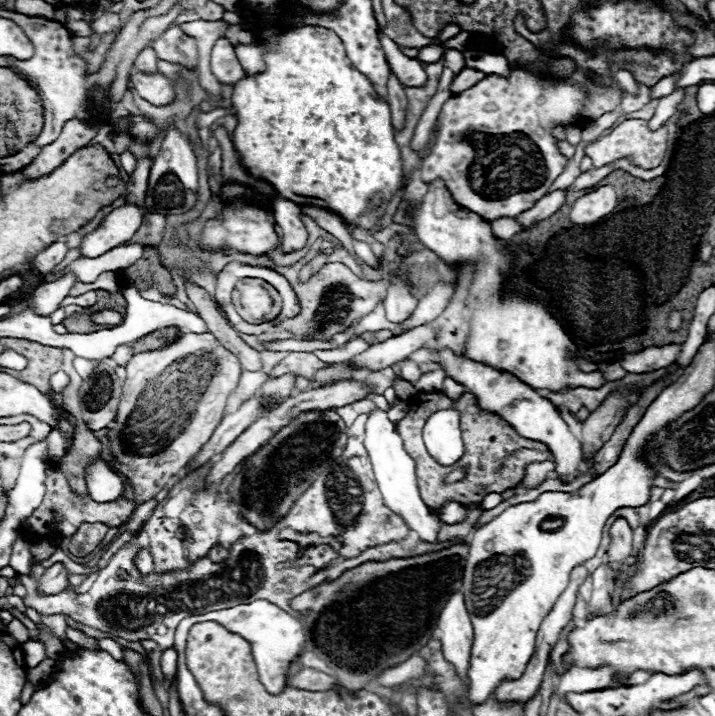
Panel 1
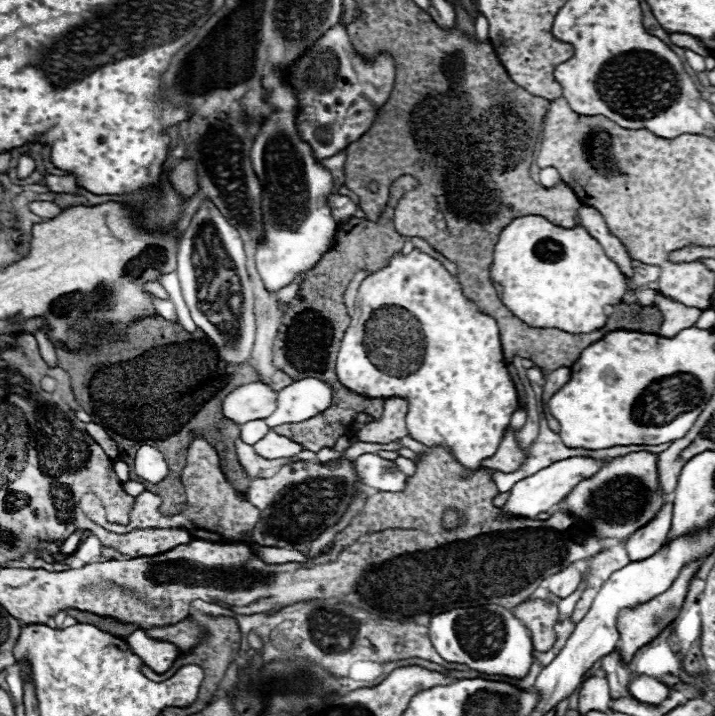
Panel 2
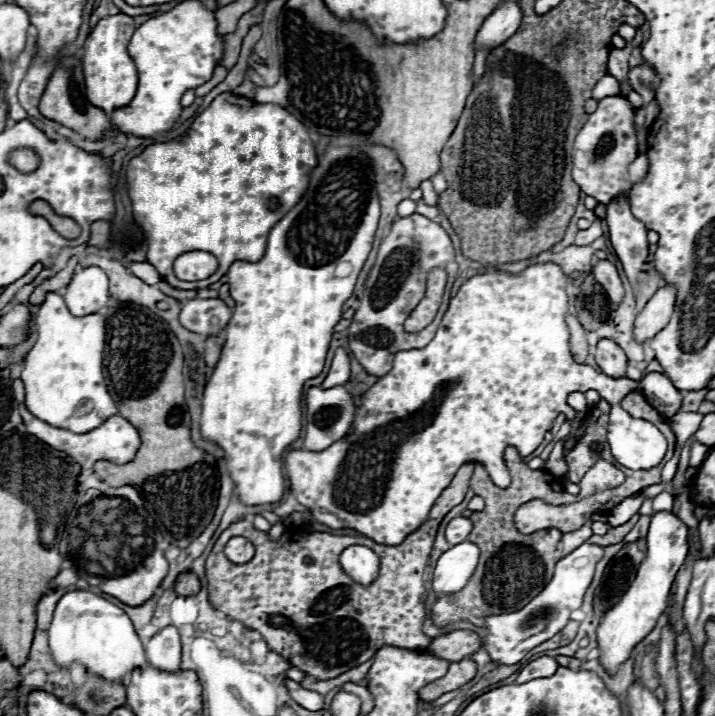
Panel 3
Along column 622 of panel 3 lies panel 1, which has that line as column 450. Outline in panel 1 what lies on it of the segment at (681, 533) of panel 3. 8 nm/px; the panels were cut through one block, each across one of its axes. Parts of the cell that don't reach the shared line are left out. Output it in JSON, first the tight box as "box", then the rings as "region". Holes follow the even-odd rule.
{"box":[438,592,472,682],"region":[[[454,592],[446,600],[438,616],[438,636],[442,642],[444,656],[454,664],[458,676],[466,682],[466,672],[470,664],[470,646],[472,646],[472,622],[464,604],[464,594]]]}

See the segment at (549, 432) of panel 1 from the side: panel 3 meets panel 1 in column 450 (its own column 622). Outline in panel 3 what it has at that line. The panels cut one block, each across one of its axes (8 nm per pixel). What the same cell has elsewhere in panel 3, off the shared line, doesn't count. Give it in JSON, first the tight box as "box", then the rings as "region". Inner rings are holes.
{"box":[596,340,626,378],"region":[[[600,340],[596,346],[596,364],[600,366],[600,370],[612,378],[624,378],[626,376],[626,354],[622,352],[622,348],[618,344],[614,344],[612,340]]]}

